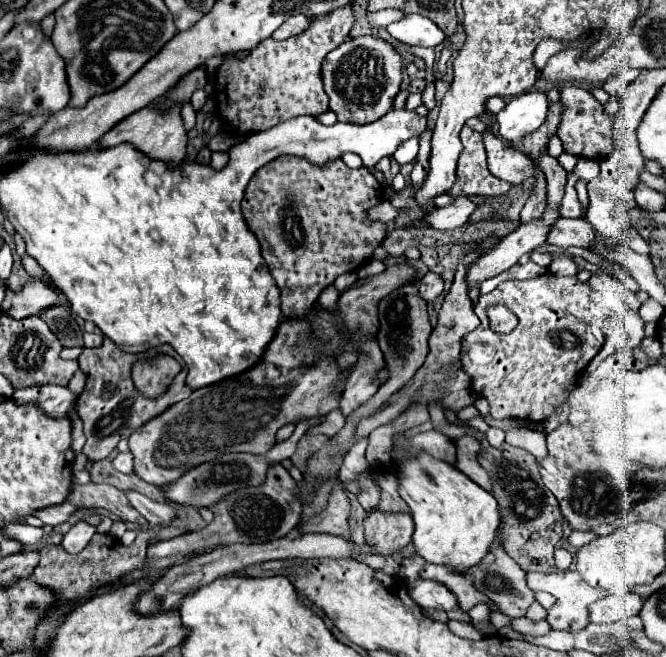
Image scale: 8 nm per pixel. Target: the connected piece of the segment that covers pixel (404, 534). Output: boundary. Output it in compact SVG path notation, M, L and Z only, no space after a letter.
M375 508L367 512L363 526L367 542L375 544L383 556L407 546L413 536L413 518L409 514L383 514Z

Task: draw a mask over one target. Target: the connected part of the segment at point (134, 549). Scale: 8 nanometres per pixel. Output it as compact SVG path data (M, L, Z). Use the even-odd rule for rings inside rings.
M159 526L159 528L145 528L137 532L137 538L131 546L123 546L115 536L109 534L95 534L91 538L91 542L79 552L79 554L69 554L61 544L57 546L43 546L39 550L39 566L35 568L33 576L37 578L37 582L41 582L43 586L61 592L61 604L71 604L73 600L81 600L83 594L87 594L87 590L91 586L105 586L111 584L115 580L119 580L121 576L129 574L131 570L143 568L145 562L145 550L149 546L149 542L153 538L157 540L169 540L175 536L185 534L185 528L175 528L175 526Z

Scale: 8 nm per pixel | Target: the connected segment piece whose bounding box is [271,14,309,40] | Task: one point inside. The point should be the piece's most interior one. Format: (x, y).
(292, 26)

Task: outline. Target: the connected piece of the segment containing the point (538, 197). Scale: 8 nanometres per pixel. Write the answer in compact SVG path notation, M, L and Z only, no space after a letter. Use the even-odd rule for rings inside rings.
M539 170L537 172L537 186L535 186L535 194L533 198L529 198L529 202L523 206L521 210L521 224L533 222L535 218L541 218L545 212L545 176Z

